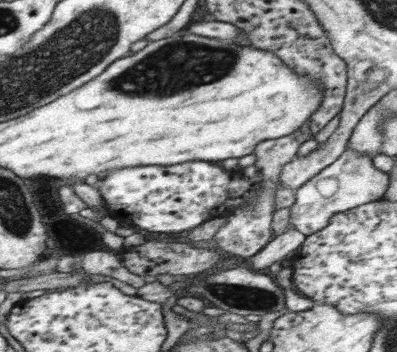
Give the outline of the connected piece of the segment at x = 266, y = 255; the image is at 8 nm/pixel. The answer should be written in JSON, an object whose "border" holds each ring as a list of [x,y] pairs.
{"border":[[[289,224],[287,232],[282,235],[275,235],[259,253],[249,257],[250,268],[265,272],[270,265],[280,264],[290,252],[294,252],[296,248],[300,250],[305,238],[304,234],[301,234]]]}

